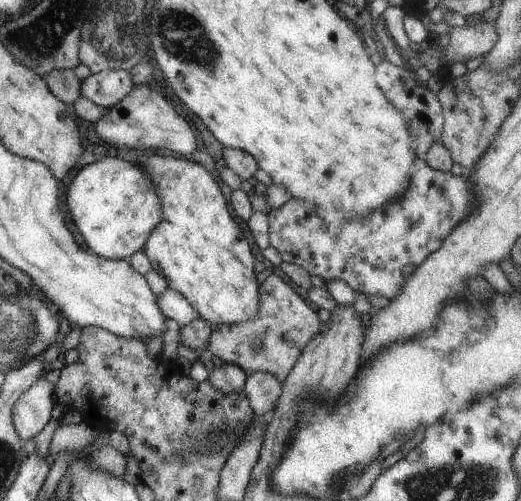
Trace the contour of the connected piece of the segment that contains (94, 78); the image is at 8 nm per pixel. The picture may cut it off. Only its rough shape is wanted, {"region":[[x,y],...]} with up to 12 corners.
{"region":[[102,70],[80,82],[80,96],[117,105],[133,88],[128,71]]}

